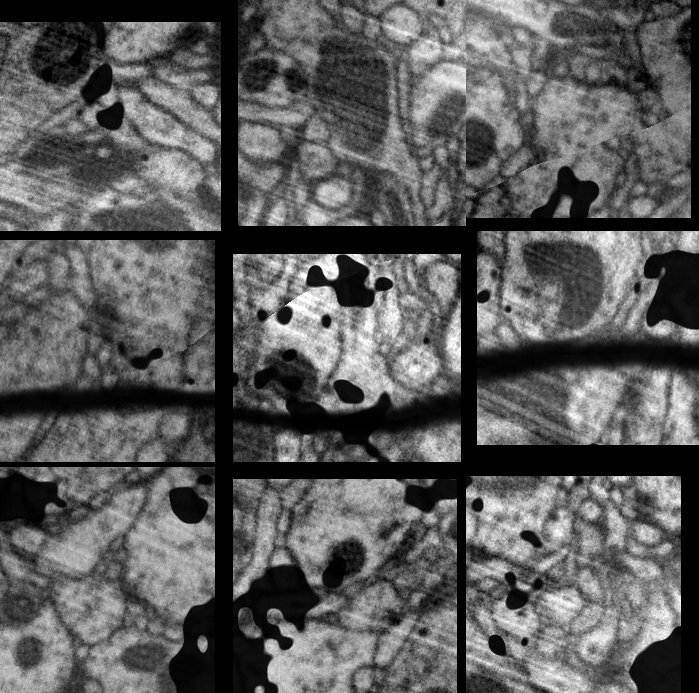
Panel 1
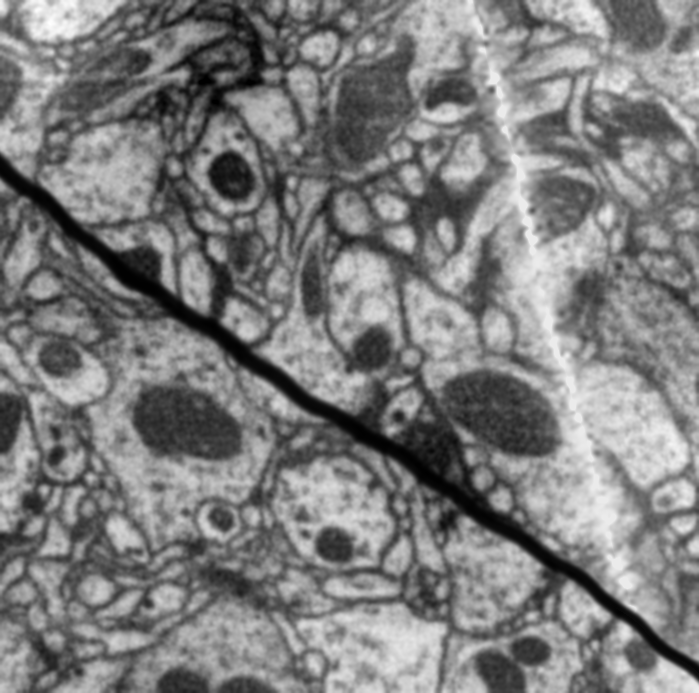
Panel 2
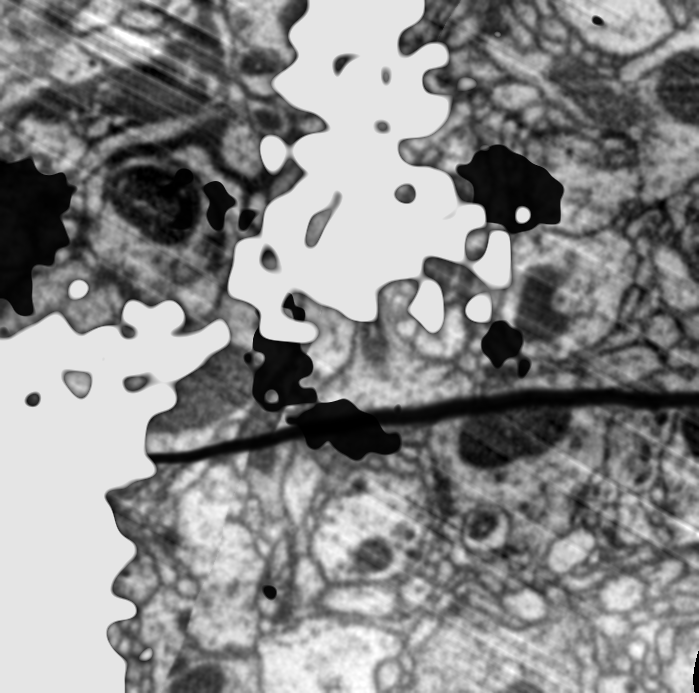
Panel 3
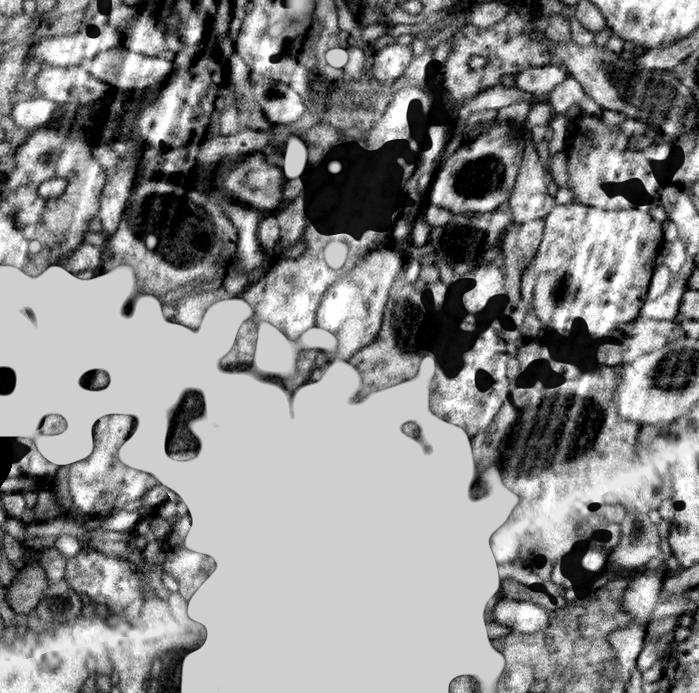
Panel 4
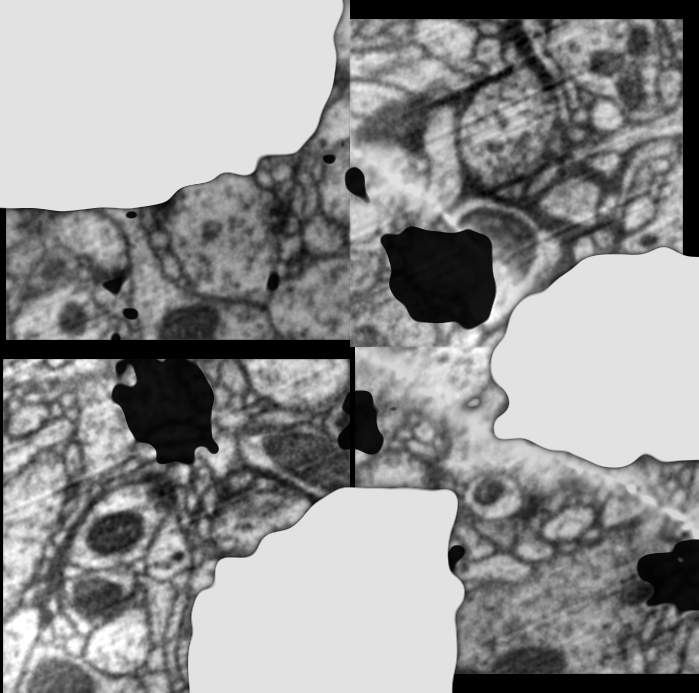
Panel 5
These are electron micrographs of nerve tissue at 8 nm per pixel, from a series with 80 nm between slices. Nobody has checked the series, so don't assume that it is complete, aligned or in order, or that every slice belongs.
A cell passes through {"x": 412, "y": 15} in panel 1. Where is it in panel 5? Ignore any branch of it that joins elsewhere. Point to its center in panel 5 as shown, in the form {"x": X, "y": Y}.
{"x": 29, "y": 418}

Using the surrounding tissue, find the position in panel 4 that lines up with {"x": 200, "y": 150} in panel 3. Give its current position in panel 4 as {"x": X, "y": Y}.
{"x": 214, "y": 176}

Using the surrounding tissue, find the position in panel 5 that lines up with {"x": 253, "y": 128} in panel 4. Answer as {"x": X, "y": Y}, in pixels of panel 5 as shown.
{"x": 573, "y": 141}

